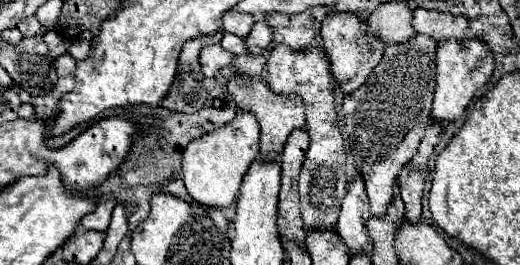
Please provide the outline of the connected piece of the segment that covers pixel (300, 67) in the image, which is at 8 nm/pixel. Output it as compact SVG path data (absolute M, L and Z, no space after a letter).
M276 45L266 61L268 71L268 85L278 95L296 95L304 101L306 107L306 125L304 129L310 135L310 147L306 151L306 159L300 171L298 189L300 189L300 203L302 203L302 221L304 229L308 231L328 231L336 227L336 217L340 213L340 201L346 193L346 151L344 139L338 125L338 109L336 109L336 93L340 93L326 55L318 49L310 51L292 51L288 45Z

